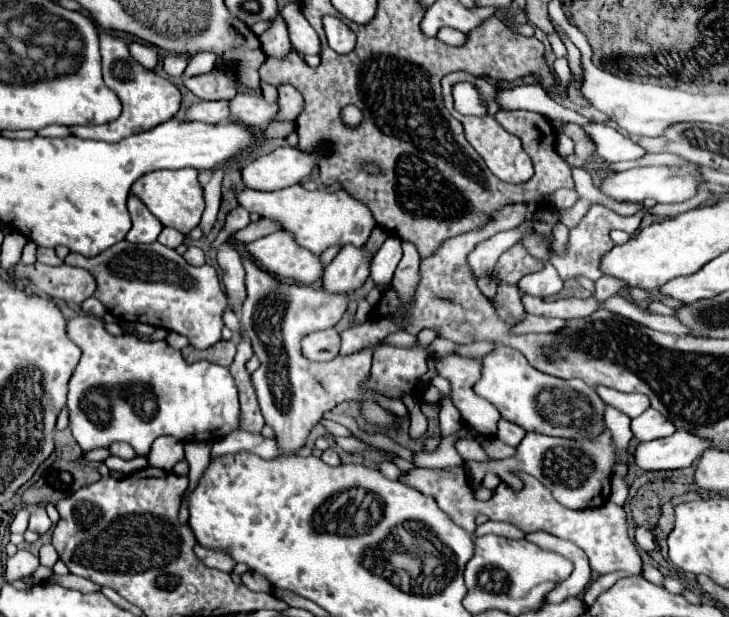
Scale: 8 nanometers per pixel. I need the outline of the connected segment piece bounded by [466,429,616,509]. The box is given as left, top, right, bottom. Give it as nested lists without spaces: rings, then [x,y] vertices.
[[[604,429],[604,433],[594,441],[576,441],[576,439],[560,439],[560,437],[548,437],[540,433],[526,433],[522,443],[516,447],[514,457],[500,459],[500,461],[470,461],[466,463],[466,475],[472,487],[480,485],[482,477],[486,473],[498,475],[510,489],[520,491],[522,483],[518,483],[518,477],[512,475],[514,469],[524,471],[542,485],[550,489],[554,499],[562,503],[568,509],[588,509],[588,507],[600,507],[604,503],[604,491],[606,499],[610,495],[610,475],[614,465],[614,449],[610,443],[610,433]]]

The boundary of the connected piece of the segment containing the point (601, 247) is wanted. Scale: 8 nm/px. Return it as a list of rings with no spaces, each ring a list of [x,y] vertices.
[[[602,205],[590,207],[590,211],[584,215],[584,219],[582,219],[574,229],[570,229],[570,241],[568,241],[566,255],[562,257],[552,255],[554,267],[556,267],[558,271],[564,269],[564,279],[572,279],[572,277],[576,277],[576,275],[584,275],[584,277],[588,277],[588,279],[592,279],[592,281],[600,279],[600,277],[602,277],[602,271],[600,271],[600,257],[602,257],[606,251],[610,251],[610,249],[614,247],[612,239],[610,239],[610,231],[612,231],[612,229],[622,229],[622,231],[634,235],[636,229],[638,229],[638,225],[640,225],[640,221],[642,221],[642,215],[644,215],[644,213],[636,213],[636,215],[632,215],[632,217],[620,217],[620,215],[616,215],[614,211],[610,211],[610,209],[602,207]]]

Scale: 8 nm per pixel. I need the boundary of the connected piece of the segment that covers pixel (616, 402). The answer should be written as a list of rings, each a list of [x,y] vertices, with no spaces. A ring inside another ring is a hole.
[[[596,387],[596,391],[605,404],[622,411],[628,417],[640,415],[650,407],[649,399],[646,399],[646,395],[640,395],[640,393],[618,393],[618,391],[606,389],[606,387]]]

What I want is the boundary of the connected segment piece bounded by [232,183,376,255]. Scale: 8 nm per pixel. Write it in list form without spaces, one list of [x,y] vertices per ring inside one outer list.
[[[300,183],[278,189],[278,191],[252,191],[252,189],[232,189],[236,201],[240,207],[244,207],[250,213],[258,213],[260,217],[274,219],[274,223],[280,225],[280,229],[294,233],[294,239],[300,247],[312,251],[314,255],[320,255],[326,251],[326,247],[344,247],[354,245],[362,247],[372,229],[376,227],[374,217],[370,215],[370,209],[364,203],[358,203],[358,199],[352,199],[346,191],[326,191],[324,187],[316,191],[304,189]]]

